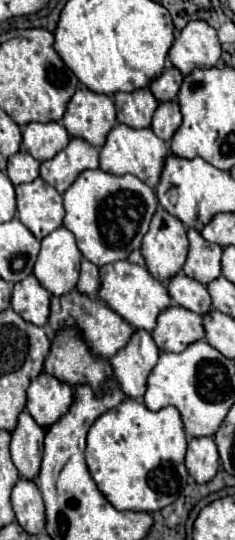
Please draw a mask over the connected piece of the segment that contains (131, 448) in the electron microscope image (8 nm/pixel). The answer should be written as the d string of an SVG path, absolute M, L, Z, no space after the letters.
M123 400L117 410L109 410L95 420L87 434L87 448L85 460L89 472L99 488L99 492L109 500L115 510L141 510L141 512L157 512L171 502L177 500L179 492L187 484L187 470L185 470L185 448L187 438L183 432L179 410L173 406L161 408L159 412L151 412L143 402L137 400Z

